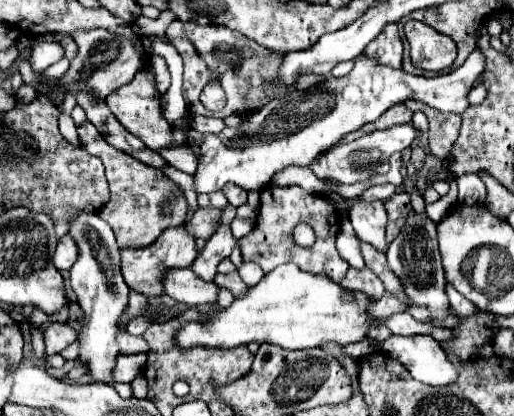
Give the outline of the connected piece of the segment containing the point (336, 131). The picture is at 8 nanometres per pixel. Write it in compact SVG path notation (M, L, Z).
M472 51L462 67L446 75L416 77L400 69L388 69L374 59L360 55L355 59L354 69L346 77L328 75L326 81L306 91L292 89L286 97L274 99L260 111L248 115L238 129L224 127L222 133L202 133L206 151L200 153L196 191L210 193L220 191L226 183L244 187L246 191L260 191L272 183L274 173L290 165L308 165L316 155L328 151L340 143L348 133L360 129L366 123L376 121L386 109L408 99L422 101L438 111L462 115L468 107L468 91L484 71L484 55Z

